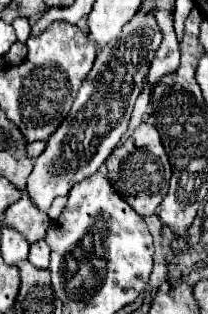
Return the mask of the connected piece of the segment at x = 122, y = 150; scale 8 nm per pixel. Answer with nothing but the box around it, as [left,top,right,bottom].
[105,124,171,216]

